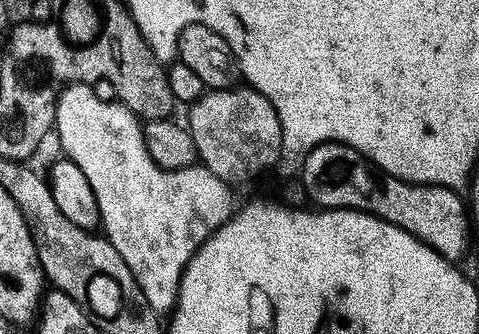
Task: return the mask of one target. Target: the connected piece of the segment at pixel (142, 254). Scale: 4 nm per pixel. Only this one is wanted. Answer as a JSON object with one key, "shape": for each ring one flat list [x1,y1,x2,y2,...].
{"shape":[[70,82,62,89,56,98,54,128,56,135,59,135,59,143,64,151,62,154,68,160,77,163,77,167,81,167,81,171,85,171,85,179,89,179,89,187,93,187,93,195,99,208,102,232,105,234,107,240,113,243,113,247,117,247,117,251,121,255,121,259,125,259,129,271,133,271,133,275,137,279,137,287,141,287,141,291,145,295,149,307,153,307,153,311,157,314,170,314,172,310,174,310,175,300,179,294,179,284,181,283,183,272,189,263,189,259,233,216,233,208,231,209,232,186,223,182,217,175,213,175,212,171,207,169,202,163,196,163,184,169,163,169,152,159,149,151,145,147,143,125,141,124,140,118,127,110,118,100,102,102,101,99,97,99,92,86,89,85]]}

